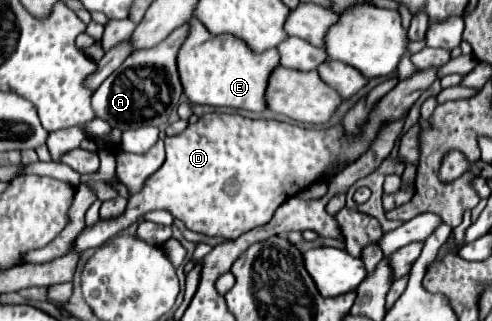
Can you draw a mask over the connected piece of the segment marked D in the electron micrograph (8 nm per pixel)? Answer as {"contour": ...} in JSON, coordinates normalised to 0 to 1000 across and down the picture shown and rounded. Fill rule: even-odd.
{"contour":[[[858,218],[846,224],[846,237],[829,249],[813,249],[805,274],[797,274],[776,312],[768,312],[748,355],[748,374],[736,386],[736,411],[728,424],[711,424],[699,411],[695,386],[683,386],[675,399],[659,405],[634,405],[634,399],[614,399],[598,393],[585,380],[565,380],[565,374],[533,374],[533,368],[496,368],[488,355],[415,355],[398,386],[386,386],[370,417],[358,424],[337,424],[337,498],[333,511],[293,567],[289,592],[260,623],[260,648],[244,679],[232,685],[203,685],[187,710],[171,710],[171,723],[159,735],[150,779],[171,785],[179,773],[199,773],[215,748],[224,748],[236,723],[260,710],[268,692],[276,692],[285,673],[309,654],[341,654],[354,679],[370,685],[382,717],[407,723],[415,735],[451,735],[463,748],[476,748],[492,735],[496,723],[508,723],[524,704],[537,704],[557,654],[593,617],[598,604],[610,604],[626,579],[642,573],[646,561],[659,561],[659,548],[671,536],[671,523],[683,523],[691,511],[707,517],[711,505],[728,498],[752,449],[764,436],[772,399],[789,380],[817,374],[825,368],[841,318],[854,305],[854,293],[886,249],[886,218]]]}

